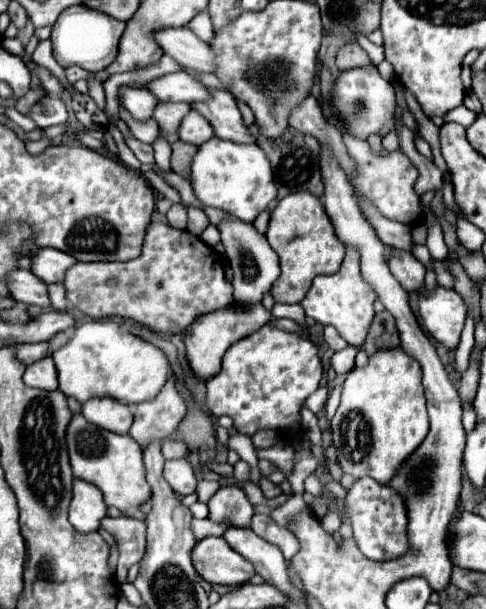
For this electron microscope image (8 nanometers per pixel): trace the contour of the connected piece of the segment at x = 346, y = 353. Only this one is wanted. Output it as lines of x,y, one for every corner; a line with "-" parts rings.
346,347
344,351
338,351
332,355
332,369
338,375
348,373
354,367
354,357
356,357
356,349
354,347

